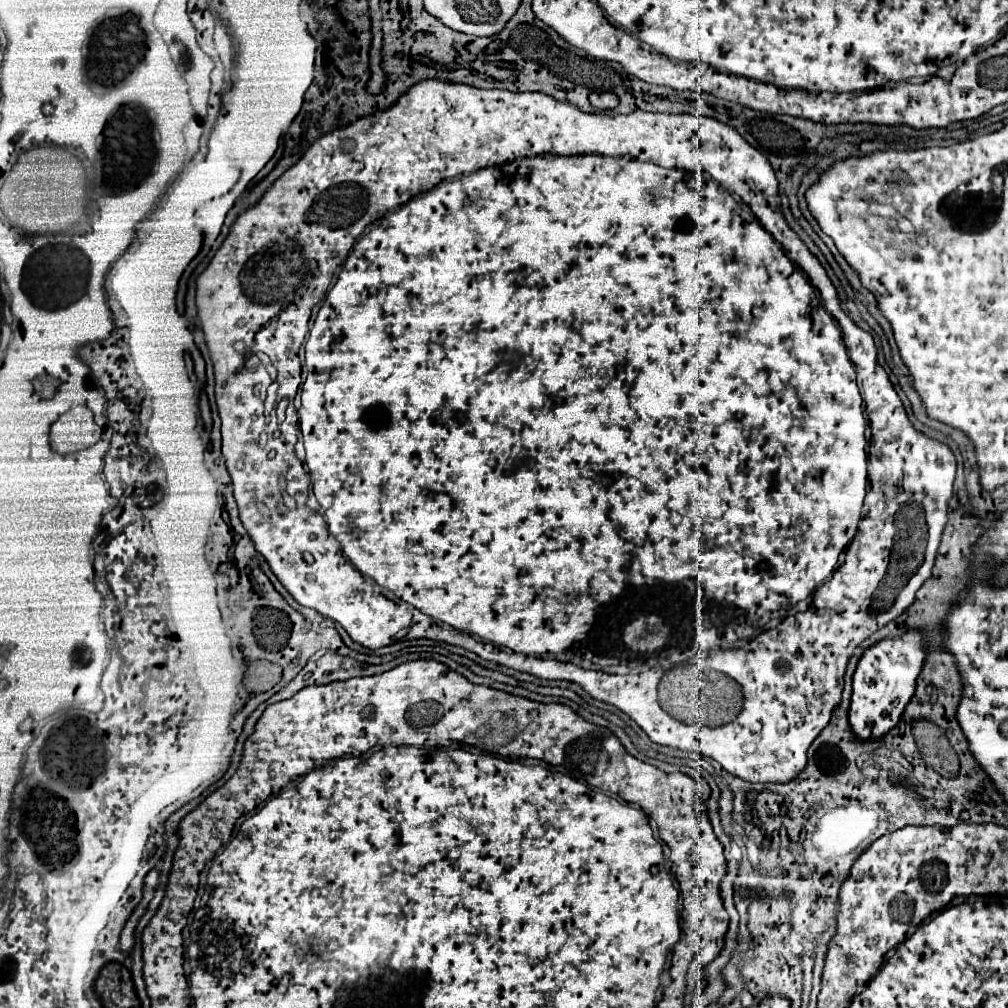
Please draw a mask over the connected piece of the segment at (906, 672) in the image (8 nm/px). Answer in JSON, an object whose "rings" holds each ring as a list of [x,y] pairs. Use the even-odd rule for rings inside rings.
{"rings":[[[917,631],[903,637],[883,639],[863,653],[853,675],[853,695],[849,709],[849,725],[859,741],[885,737],[899,721],[915,693],[915,677],[925,659],[925,639]]]}

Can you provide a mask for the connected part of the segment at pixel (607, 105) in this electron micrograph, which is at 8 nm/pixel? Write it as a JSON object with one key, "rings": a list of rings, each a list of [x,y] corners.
{"rings":[[[591,93],[589,95],[589,101],[591,101],[591,107],[595,109],[595,111],[609,111],[609,109],[615,109],[617,105],[619,105],[619,99],[617,99],[617,95],[613,95],[613,93]]]}

